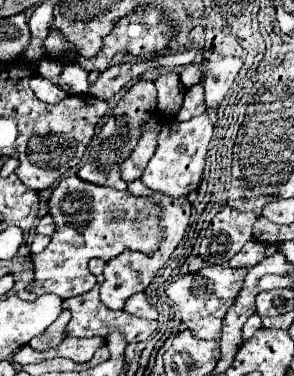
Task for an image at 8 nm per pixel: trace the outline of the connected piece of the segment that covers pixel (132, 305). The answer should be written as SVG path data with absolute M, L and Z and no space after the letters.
M134 293L132 297L128 297L126 305L124 305L124 311L132 313L136 317L142 317L142 319L158 319L156 309L148 305L144 293Z

